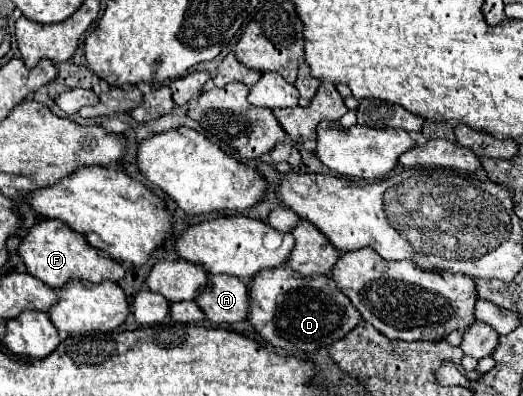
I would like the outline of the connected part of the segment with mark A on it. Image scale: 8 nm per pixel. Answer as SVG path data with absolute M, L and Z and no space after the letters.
M215 274L195 302L215 324L243 322L249 316L249 284L237 276Z

